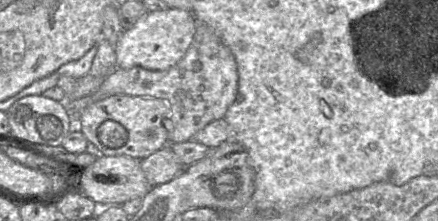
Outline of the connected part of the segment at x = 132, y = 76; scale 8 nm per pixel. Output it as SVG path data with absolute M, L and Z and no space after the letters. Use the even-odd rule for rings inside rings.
M195 19L195 34L185 55L172 67L152 71L141 67L116 68L103 81L99 90L76 101L65 102L68 113L78 128L78 117L92 103L112 95L153 97L164 100L169 114L164 119L168 143L192 140L195 134L212 121L224 118L237 96L238 72L235 58L216 32Z

